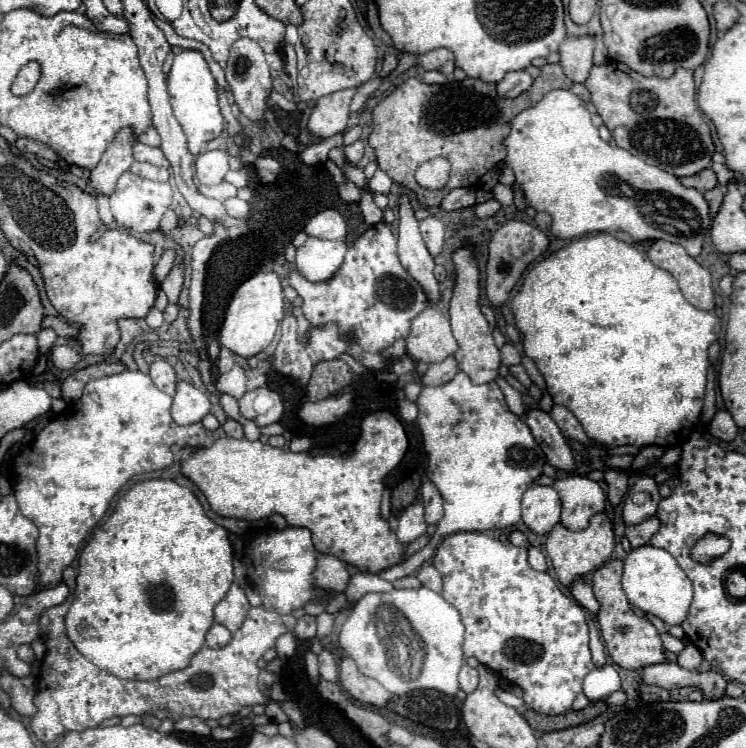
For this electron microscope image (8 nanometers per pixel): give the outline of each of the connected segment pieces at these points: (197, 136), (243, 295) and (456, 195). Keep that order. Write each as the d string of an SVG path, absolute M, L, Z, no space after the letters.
M182 50L180 54L174 56L174 64L168 74L168 92L170 92L170 104L172 104L174 116L188 138L188 148L194 156L198 156L204 144L218 138L226 126L218 104L218 86L202 52Z
M264 270L256 272L252 278L242 282L234 292L232 302L226 310L222 330L220 330L220 342L238 356L244 356L244 358L256 356L274 340L278 326L284 320L284 304L292 303L294 293L298 295L291 286L282 288L278 274L264 272Z
M456 188L442 200L440 208L458 210L458 208L474 206L474 204L476 204L476 190L474 188Z

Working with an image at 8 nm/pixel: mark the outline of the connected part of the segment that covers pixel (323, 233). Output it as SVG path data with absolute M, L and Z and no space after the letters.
M322 210L306 224L306 234L326 240L344 240L346 222L338 210Z

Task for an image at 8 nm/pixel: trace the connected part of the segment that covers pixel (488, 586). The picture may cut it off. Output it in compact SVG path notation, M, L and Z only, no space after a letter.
M458 532L446 536L438 546L432 564L438 568L444 590L442 596L454 604L466 628L464 656L474 656L480 664L498 672L504 680L522 688L524 702L540 714L566 714L572 710L576 694L582 692L584 676L594 668L588 648L588 622L582 606L568 596L548 572L538 572L528 564L528 548L518 548L510 540L500 542L482 532Z

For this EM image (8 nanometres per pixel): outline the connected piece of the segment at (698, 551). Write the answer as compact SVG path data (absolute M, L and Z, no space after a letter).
M708 534L702 540L698 540L698 544L692 548L692 558L698 560L698 562L708 562L710 558L722 556L728 548L730 548L728 538Z

